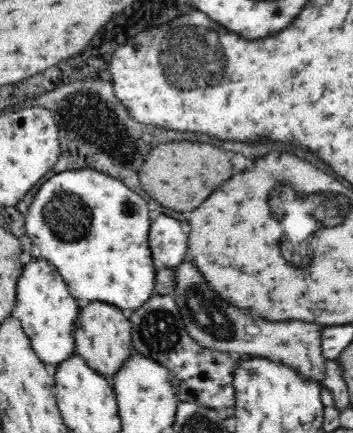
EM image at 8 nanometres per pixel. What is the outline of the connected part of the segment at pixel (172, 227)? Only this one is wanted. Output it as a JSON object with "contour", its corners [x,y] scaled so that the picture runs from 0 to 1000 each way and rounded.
{"contour":[[[450,499],[425,522],[422,570],[442,621],[470,617],[499,624],[527,596],[533,545],[504,508]]]}

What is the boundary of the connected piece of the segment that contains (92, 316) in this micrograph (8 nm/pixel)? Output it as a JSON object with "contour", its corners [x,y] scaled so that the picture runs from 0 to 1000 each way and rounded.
{"contour":[[[255,695],[238,714],[227,716],[215,739],[212,818],[238,829],[238,836],[278,864],[303,875],[329,868],[329,859],[382,818],[371,792],[374,748],[363,723],[326,704],[286,695]]]}

